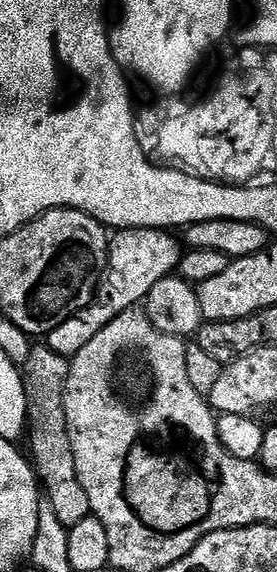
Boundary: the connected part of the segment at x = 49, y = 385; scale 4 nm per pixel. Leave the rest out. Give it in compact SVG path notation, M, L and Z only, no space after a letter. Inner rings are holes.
M46 346L32 347L29 358L21 366L23 373L23 385L27 395L27 423L29 425L29 436L31 432L31 452L33 457L33 468L37 473L42 491L49 499L50 507L55 509L61 518L82 518L91 511L89 498L85 494L85 486L77 478L77 462L73 454L73 442L69 438L69 426L65 418L65 386L69 378L71 369L70 359L61 354L57 354L51 348Z

